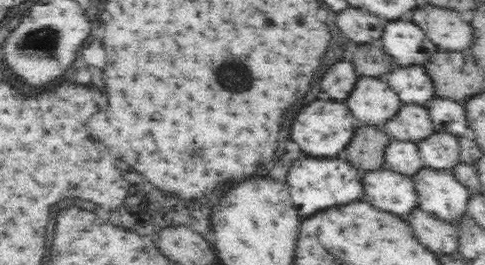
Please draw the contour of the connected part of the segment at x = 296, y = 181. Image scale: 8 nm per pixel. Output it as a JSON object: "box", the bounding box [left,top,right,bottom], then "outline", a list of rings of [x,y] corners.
{"box":[288,156,364,216],"outline":[[[310,156],[310,158],[302,158],[302,160],[294,162],[290,168],[290,174],[288,174],[288,188],[292,194],[292,202],[300,216],[310,216],[320,210],[328,210],[334,204],[344,206],[344,204],[350,204],[364,196],[364,186],[362,186],[362,178],[358,176],[358,170],[338,158],[318,160],[318,158]]]}

